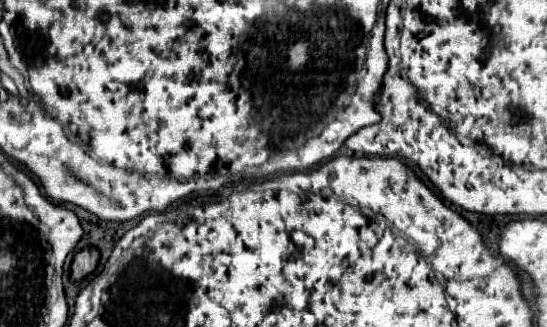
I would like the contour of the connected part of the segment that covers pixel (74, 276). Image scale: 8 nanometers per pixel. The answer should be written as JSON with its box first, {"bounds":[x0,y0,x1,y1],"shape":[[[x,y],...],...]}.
{"bounds":[70,248,100,284],"shape":[[[84,248],[84,250],[80,250],[74,256],[72,264],[70,264],[70,282],[78,284],[86,276],[90,276],[96,270],[96,266],[98,266],[98,258],[100,258],[100,254],[98,254],[96,248]]]}

